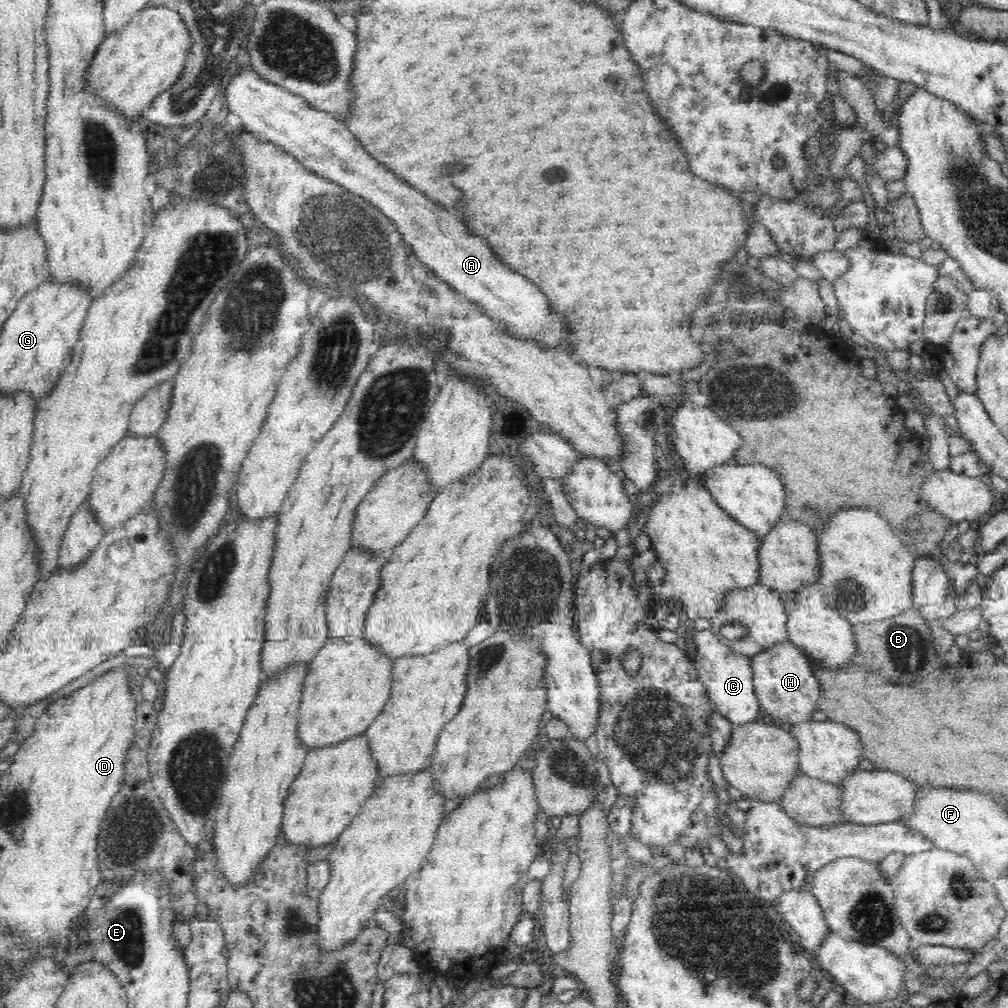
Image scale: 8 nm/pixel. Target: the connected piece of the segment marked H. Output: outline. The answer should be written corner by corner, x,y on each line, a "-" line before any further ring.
790,641
777,644
776,647
766,650
751,660
755,672
756,693
763,708
763,715
786,727
814,721
814,712
821,708
823,684
815,676
812,660

